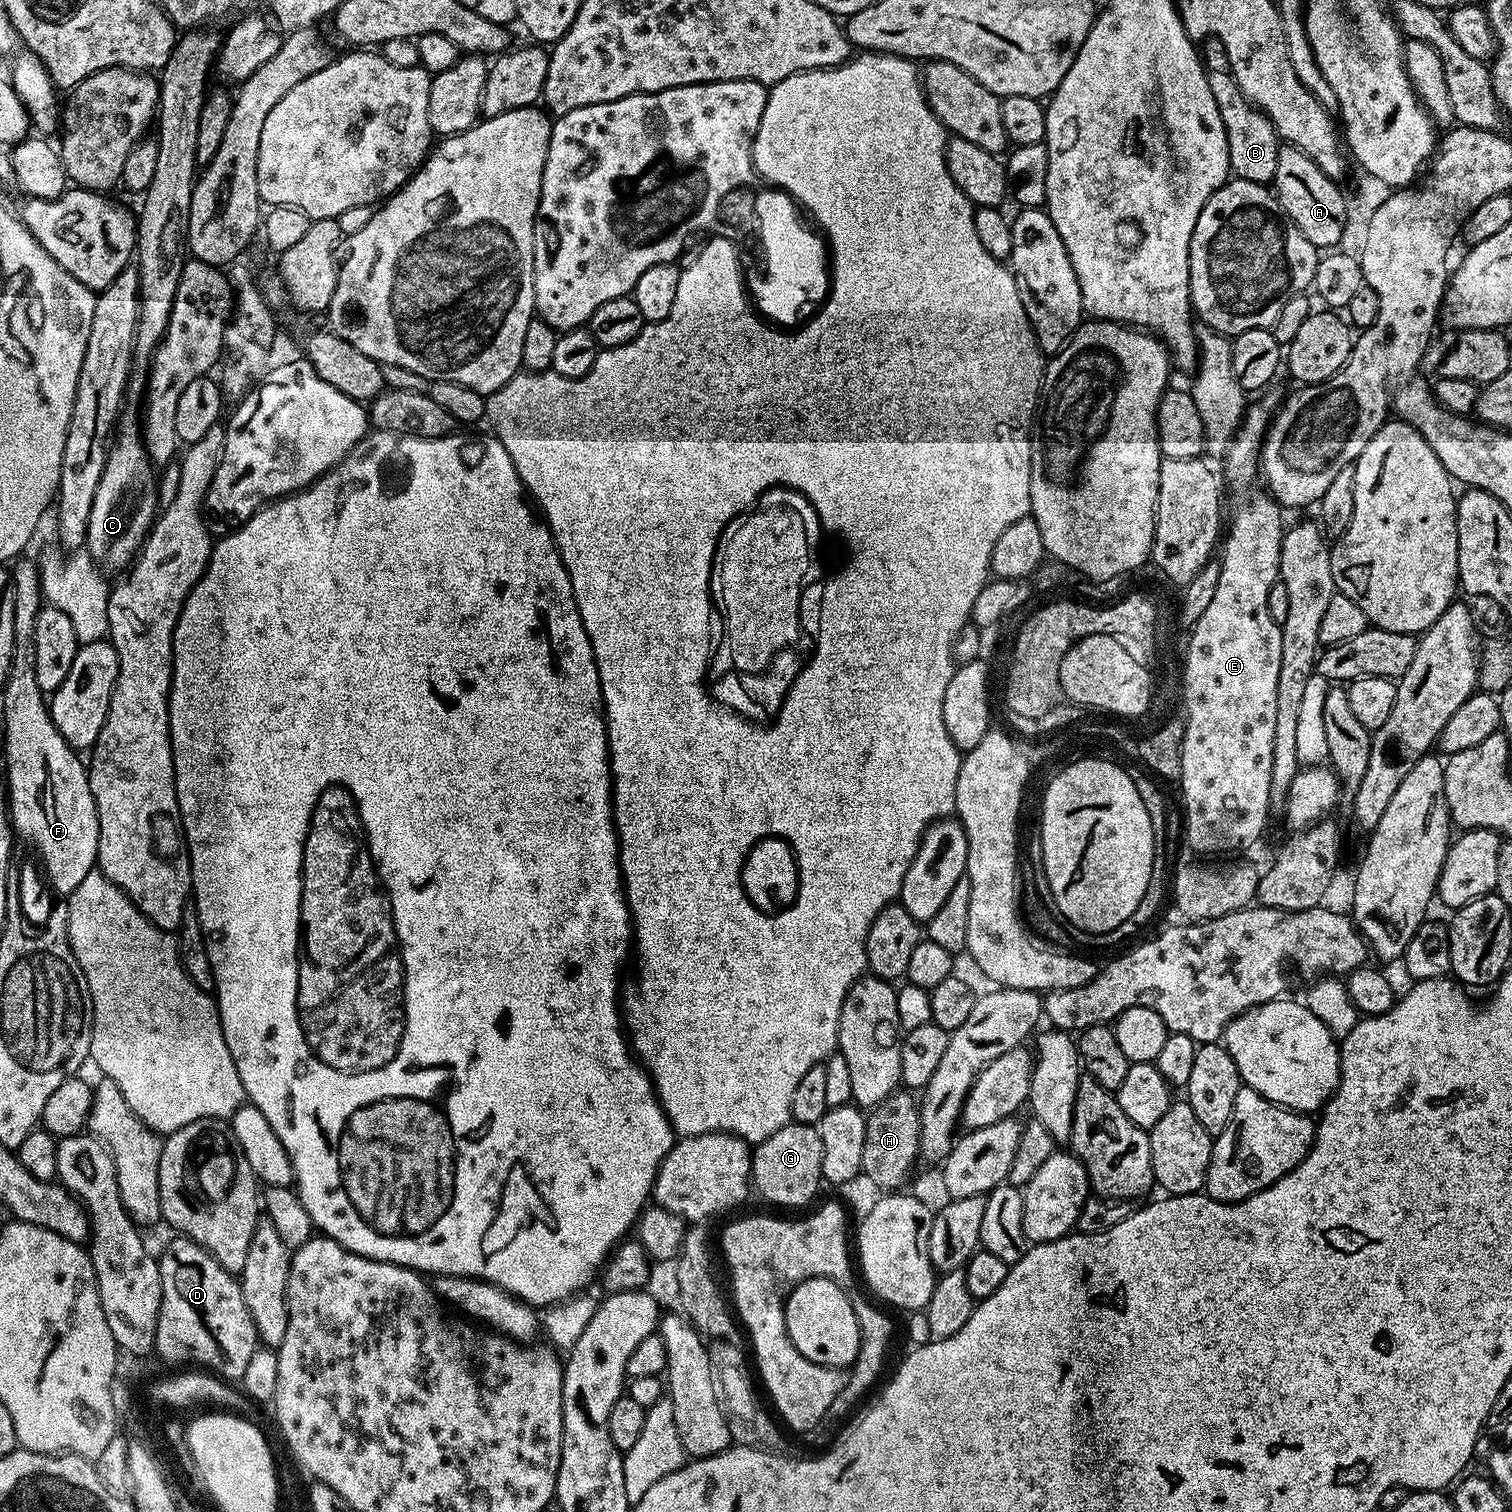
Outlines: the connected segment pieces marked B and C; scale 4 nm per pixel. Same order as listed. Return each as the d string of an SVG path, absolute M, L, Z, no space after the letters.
M1231 71L1208 72L1210 94L1214 94L1214 102L1218 102L1218 114L1222 114L1222 126L1226 130L1226 146L1228 147L1228 166L1231 175L1238 180L1258 182L1271 185L1276 179L1278 170L1278 154L1282 141L1276 134L1276 127L1270 118L1259 108L1253 106L1242 94L1238 82Z
M125 411L118 421L106 458L106 466L102 470L102 482L98 482L98 494L94 494L94 506L90 510L88 523L88 539L86 550L92 560L105 574L120 574L136 559L139 551L148 539L149 532L158 515L158 472L152 459L148 456L148 448L144 444L144 433L141 421L132 412Z

